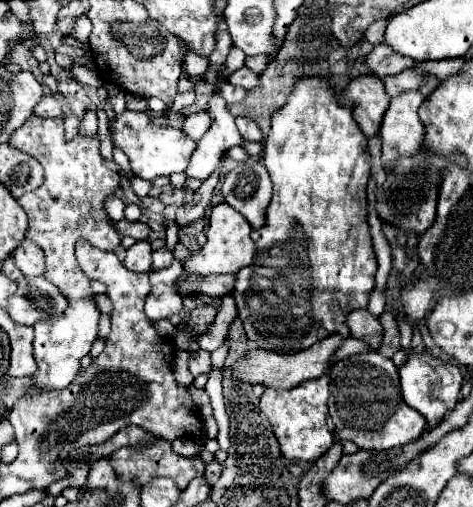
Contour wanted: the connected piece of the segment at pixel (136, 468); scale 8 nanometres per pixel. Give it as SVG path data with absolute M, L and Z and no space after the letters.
M157 437L157 441L153 441L153 445L149 445L149 449L129 449L129 447L117 449L117 453L113 453L113 457L111 457L111 465L119 475L123 475L125 479L135 479L139 485L149 483L149 479L153 479L153 477L173 477L177 481L179 489L185 489L191 479L203 477L203 471L205 471L205 463L201 461L201 457L177 455L173 451L171 443L161 441L161 437Z

